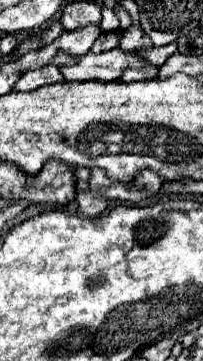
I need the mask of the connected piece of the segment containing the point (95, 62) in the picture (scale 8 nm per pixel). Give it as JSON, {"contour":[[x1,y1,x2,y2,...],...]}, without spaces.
{"contour":[[111,49,105,53,85,53,77,59,77,65,65,65,61,67,61,75,67,83,71,81,87,81,87,79,99,79,99,81,113,81,119,77,119,71,125,67,139,69,145,59,141,59,137,53,127,53,123,49]]}

